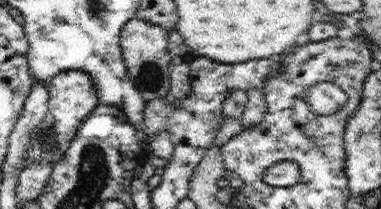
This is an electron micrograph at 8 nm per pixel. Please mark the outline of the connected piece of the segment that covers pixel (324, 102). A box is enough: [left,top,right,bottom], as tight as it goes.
[306,82,348,115]

